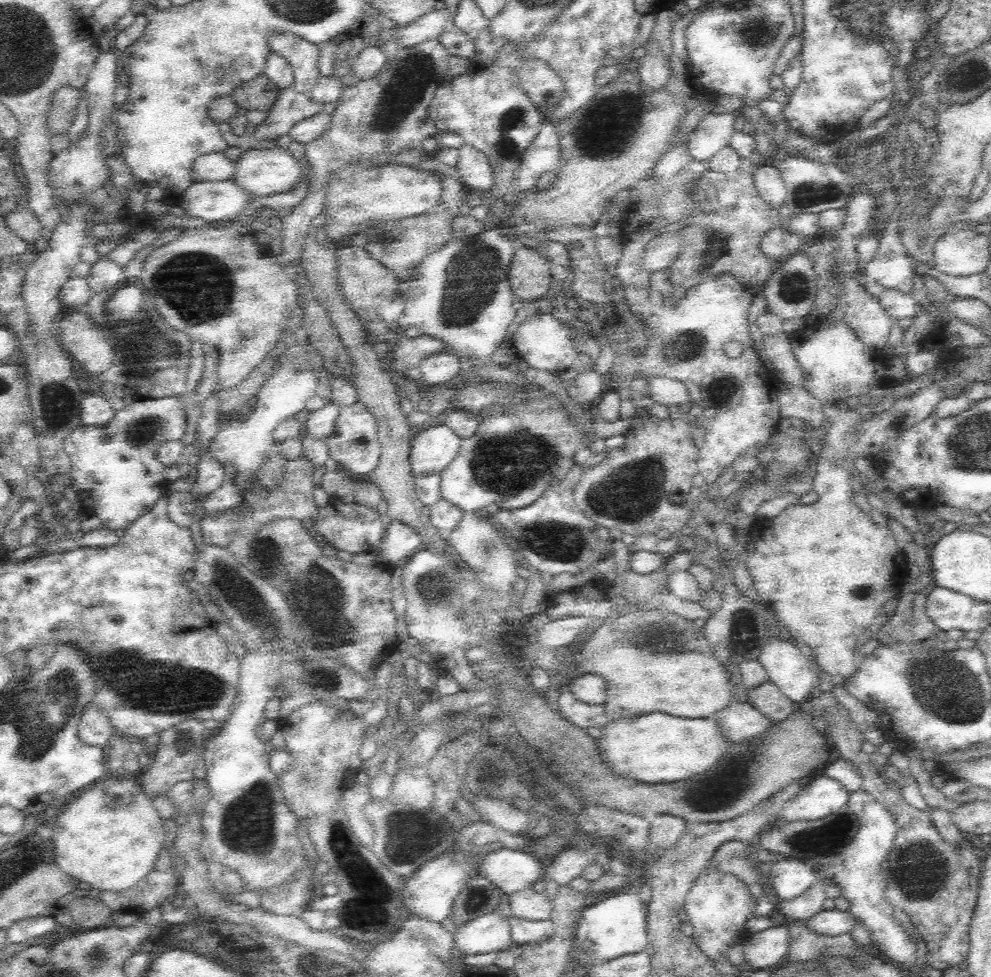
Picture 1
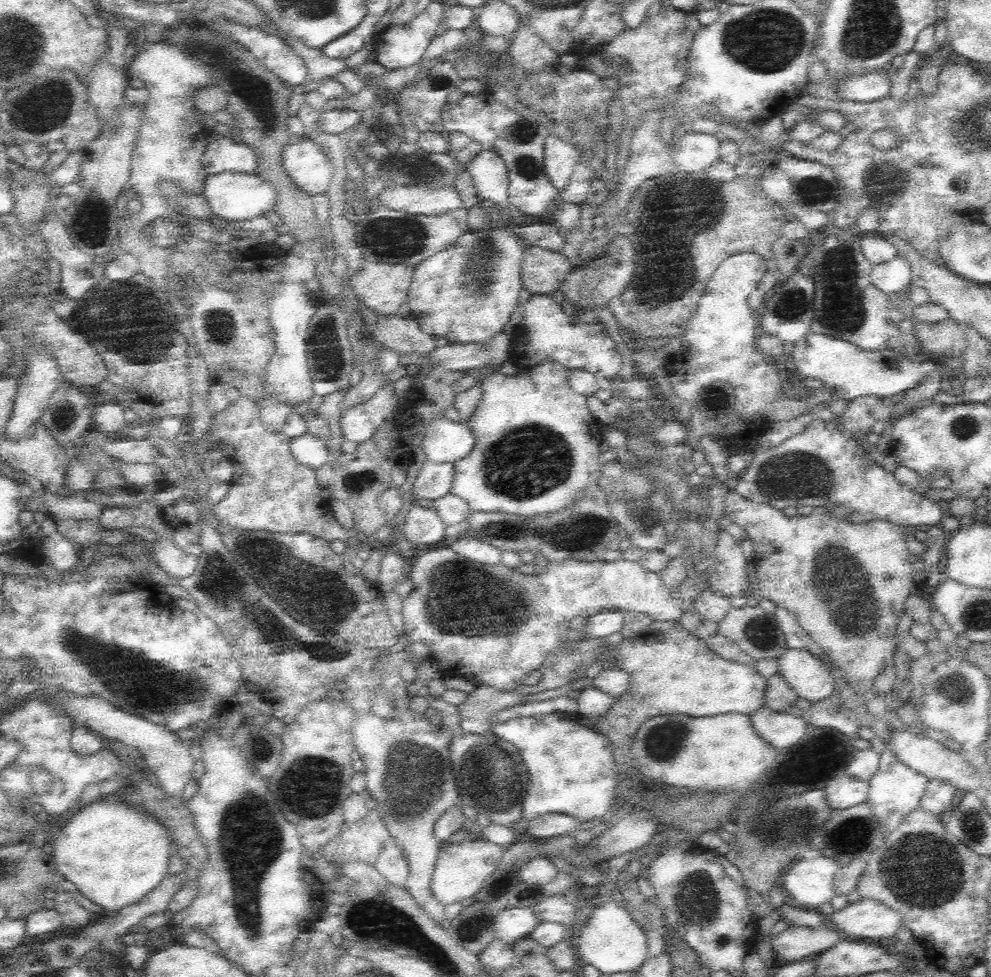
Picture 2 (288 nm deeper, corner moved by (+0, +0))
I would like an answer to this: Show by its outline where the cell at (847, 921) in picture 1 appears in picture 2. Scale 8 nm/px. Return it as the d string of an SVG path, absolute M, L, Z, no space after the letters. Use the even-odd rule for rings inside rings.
M876 900L848 904L844 910L834 912L828 920L848 940L858 940L864 936L874 942L892 940L900 930L904 930L900 914L884 904L878 904Z

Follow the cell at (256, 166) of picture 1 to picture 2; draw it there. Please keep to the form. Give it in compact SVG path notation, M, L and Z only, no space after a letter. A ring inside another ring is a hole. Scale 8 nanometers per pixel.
M312 140L290 144L282 152L284 168L290 180L308 196L324 194L332 180L332 164L326 160L322 148Z

